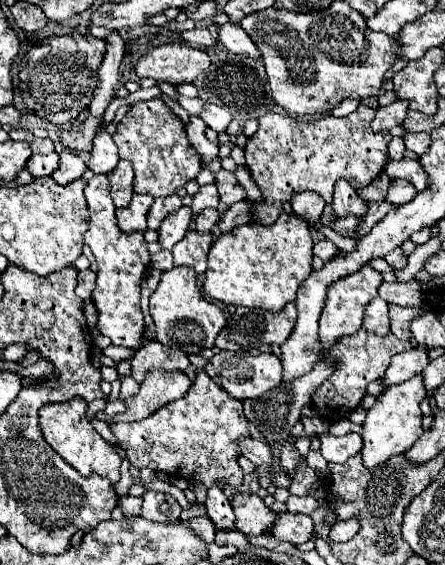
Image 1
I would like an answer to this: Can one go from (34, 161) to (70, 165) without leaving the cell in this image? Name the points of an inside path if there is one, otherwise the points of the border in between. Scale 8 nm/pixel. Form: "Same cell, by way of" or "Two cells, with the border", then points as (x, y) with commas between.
Two cells, with the border (51, 177), (53, 175), (53, 172), (56, 172), (57, 168), (59, 168), (60, 155)

